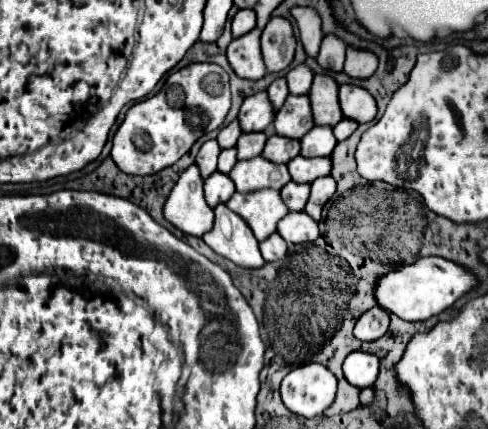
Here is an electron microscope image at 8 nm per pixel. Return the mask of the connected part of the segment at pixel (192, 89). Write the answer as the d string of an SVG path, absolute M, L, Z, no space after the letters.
M191 64L173 72L157 96L129 108L123 124L115 132L111 158L121 172L133 176L149 176L173 166L191 150L203 132L217 130L231 108L229 76L217 64Z

